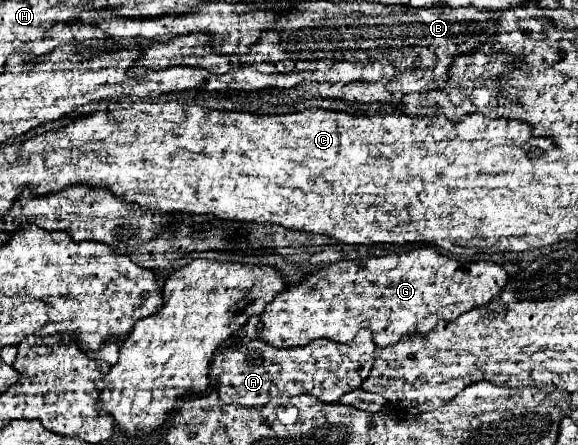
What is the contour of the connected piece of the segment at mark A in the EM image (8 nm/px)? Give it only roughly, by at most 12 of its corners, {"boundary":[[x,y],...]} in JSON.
{"boundary":[[251,338],[215,354],[225,404],[311,394],[337,402],[367,378],[375,342],[275,348]]}

